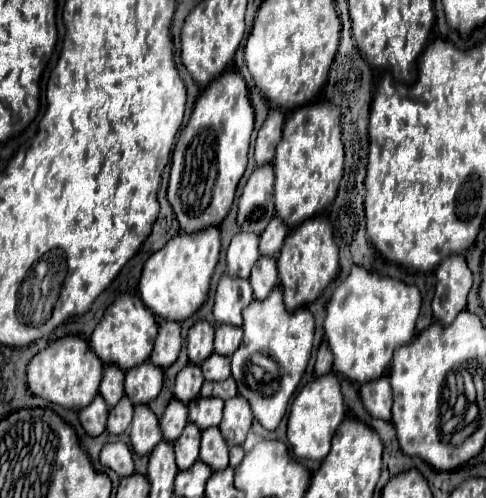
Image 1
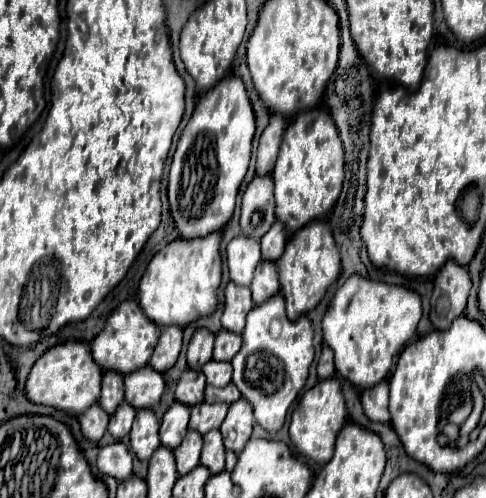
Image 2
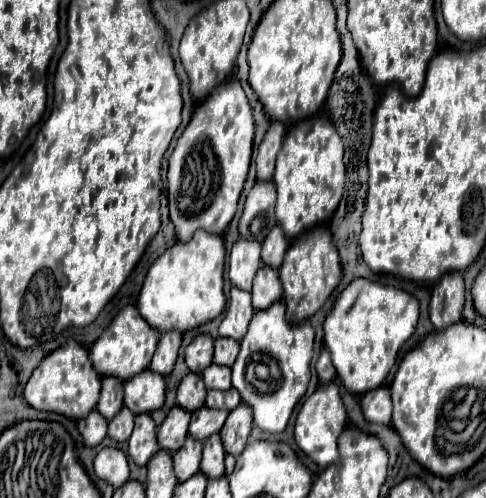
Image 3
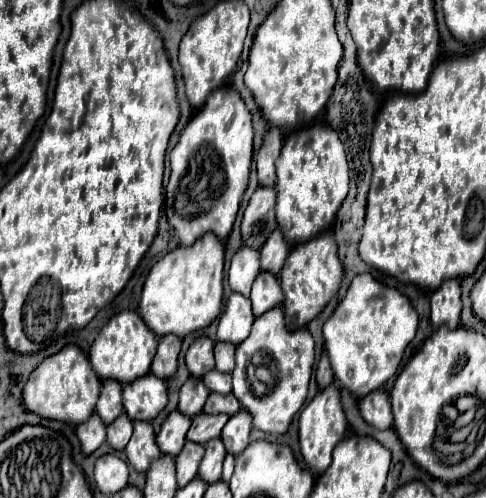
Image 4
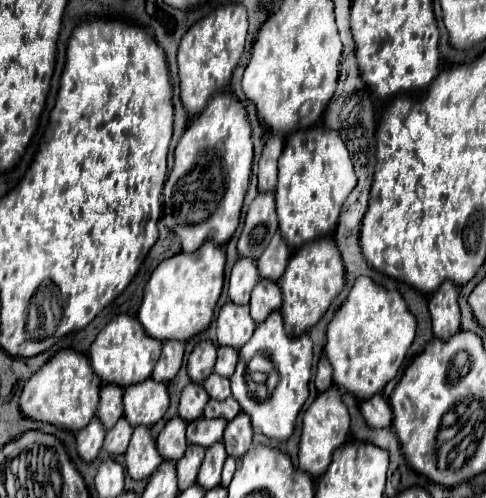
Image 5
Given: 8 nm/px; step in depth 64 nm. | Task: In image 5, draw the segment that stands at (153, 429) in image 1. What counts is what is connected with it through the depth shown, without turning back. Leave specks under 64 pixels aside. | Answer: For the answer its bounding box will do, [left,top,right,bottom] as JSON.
[126,426,162,480]

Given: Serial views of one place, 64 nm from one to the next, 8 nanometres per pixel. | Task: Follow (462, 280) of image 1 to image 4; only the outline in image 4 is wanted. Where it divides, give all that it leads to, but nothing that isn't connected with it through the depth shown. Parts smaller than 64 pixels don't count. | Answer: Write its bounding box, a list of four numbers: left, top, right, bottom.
[430,278,462,328]

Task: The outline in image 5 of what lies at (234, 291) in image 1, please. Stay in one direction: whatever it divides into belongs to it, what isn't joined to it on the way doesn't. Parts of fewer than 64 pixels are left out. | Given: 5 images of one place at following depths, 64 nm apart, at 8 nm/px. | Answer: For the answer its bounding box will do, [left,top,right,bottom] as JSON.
[216,300,256,348]

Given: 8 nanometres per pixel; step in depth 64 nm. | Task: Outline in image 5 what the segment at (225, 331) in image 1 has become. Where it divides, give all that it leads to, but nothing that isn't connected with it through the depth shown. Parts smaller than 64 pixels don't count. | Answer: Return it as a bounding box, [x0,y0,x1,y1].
[214,346,238,376]

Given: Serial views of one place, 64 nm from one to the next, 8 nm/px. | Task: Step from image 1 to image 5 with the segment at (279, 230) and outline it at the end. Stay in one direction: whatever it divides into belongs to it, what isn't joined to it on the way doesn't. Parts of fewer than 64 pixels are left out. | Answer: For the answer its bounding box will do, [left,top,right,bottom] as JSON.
[258,232,290,280]

